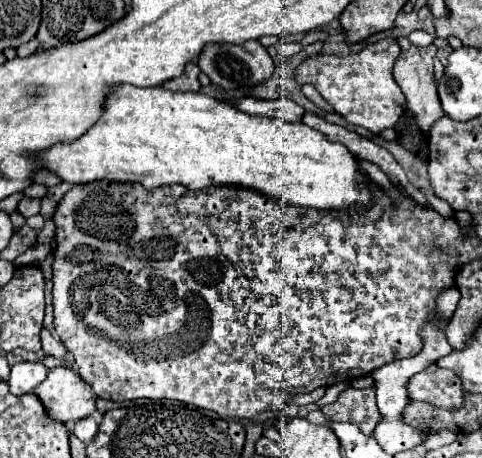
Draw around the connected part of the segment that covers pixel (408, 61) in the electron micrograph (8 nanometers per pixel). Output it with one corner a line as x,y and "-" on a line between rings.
399,38
397,42
401,46
401,54
399,54
397,62
395,62
393,76
395,76
395,82
399,84
399,88
403,90
403,94
407,96
407,108
415,114
419,128
423,132
427,132
433,126
433,122
443,116
443,108
441,108
439,96
437,96
434,80
434,57
437,46
431,44
426,48
417,48
407,38

